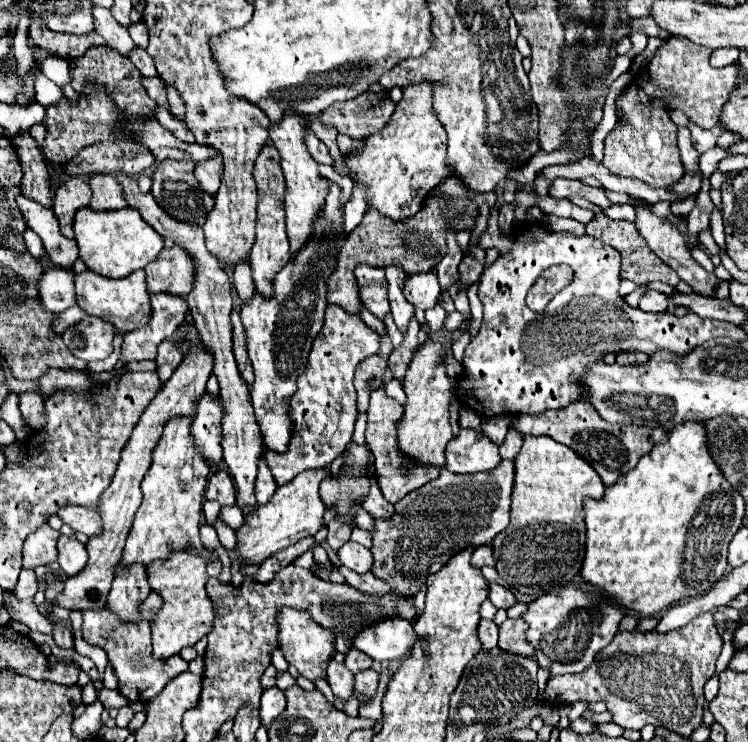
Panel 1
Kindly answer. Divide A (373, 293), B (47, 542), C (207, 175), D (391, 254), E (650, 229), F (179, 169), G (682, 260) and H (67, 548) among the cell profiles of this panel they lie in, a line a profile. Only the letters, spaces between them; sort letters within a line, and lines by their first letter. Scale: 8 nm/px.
A
B
C
D
E G
F
H

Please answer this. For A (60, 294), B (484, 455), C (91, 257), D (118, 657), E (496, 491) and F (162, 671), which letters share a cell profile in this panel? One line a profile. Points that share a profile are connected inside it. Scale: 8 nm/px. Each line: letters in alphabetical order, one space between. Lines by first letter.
A
B
C
D F
E

